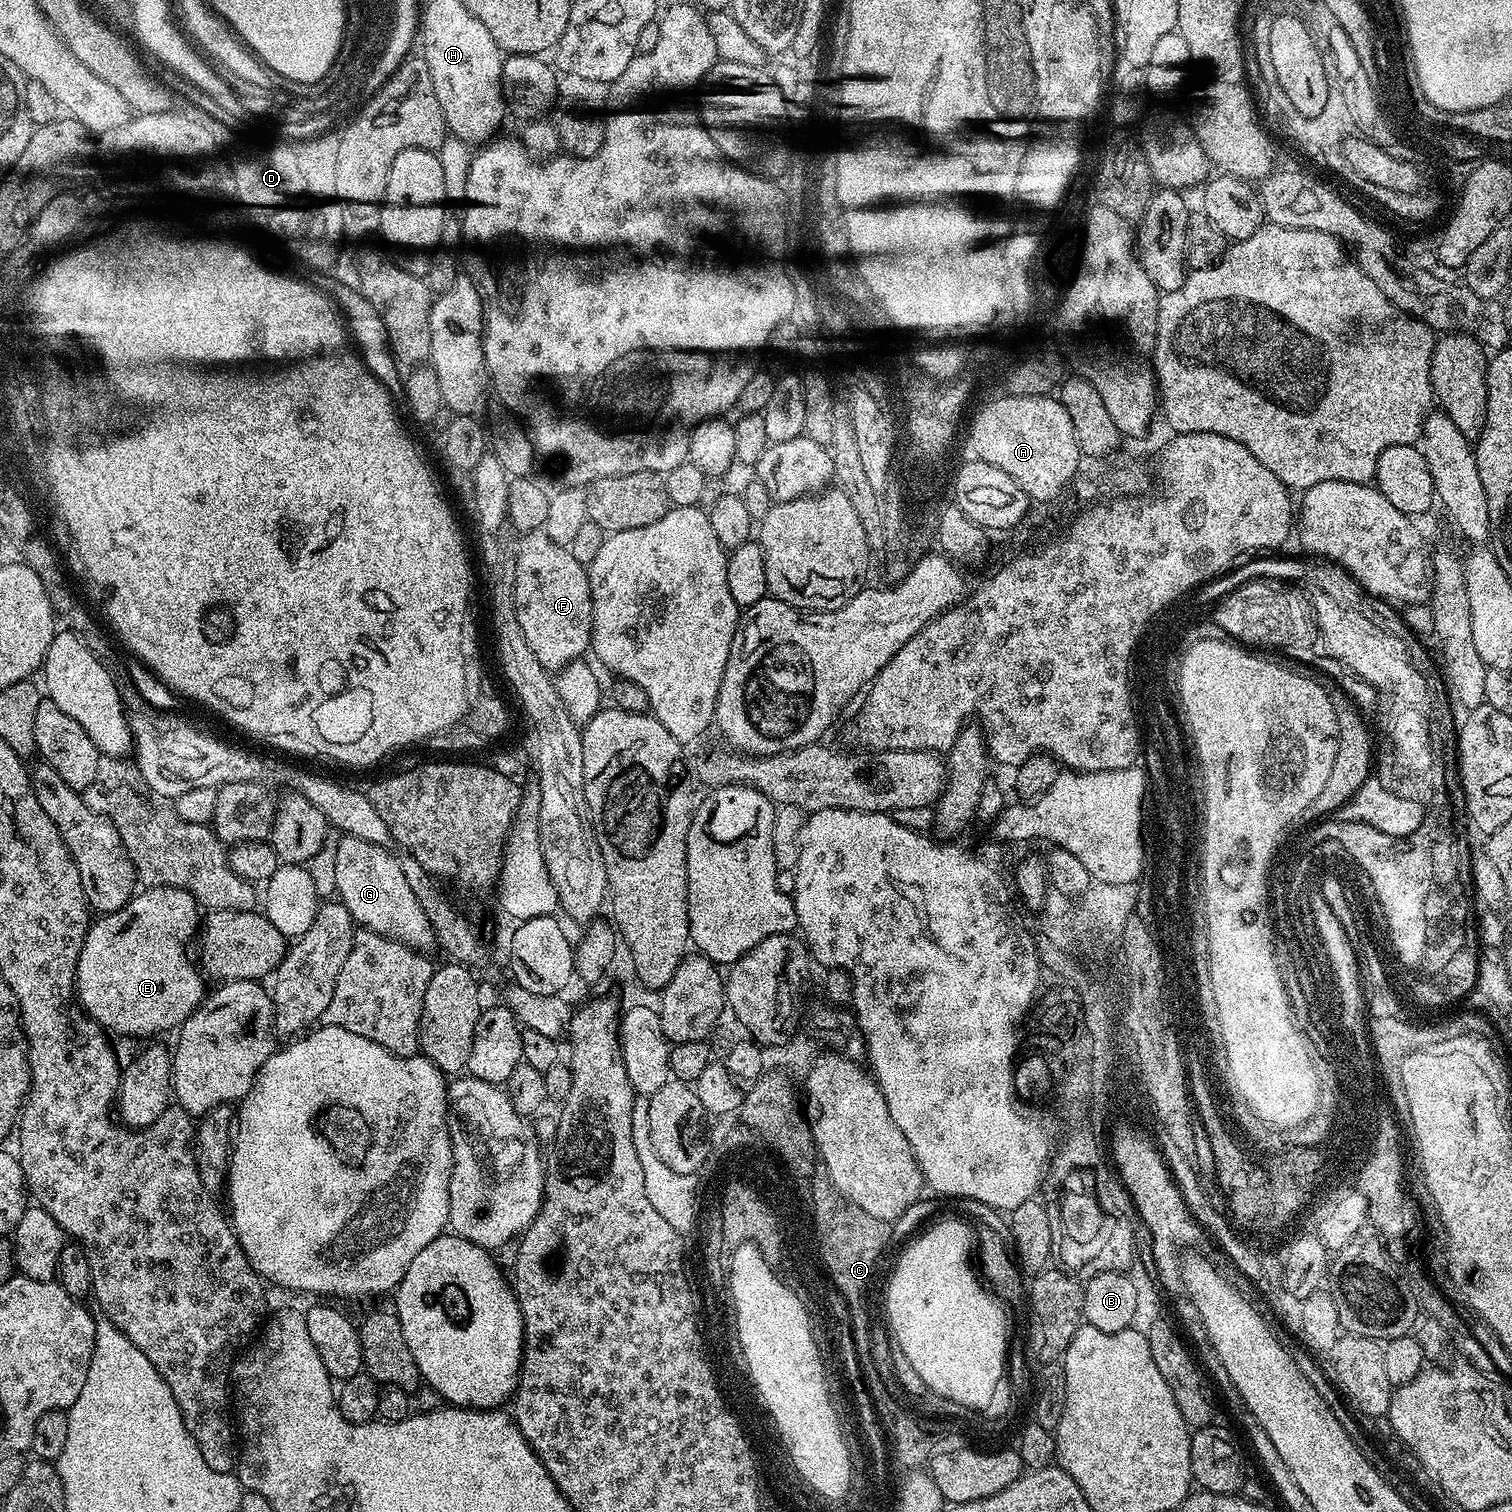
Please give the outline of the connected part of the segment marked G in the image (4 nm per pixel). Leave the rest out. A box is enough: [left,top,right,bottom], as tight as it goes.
[336,835,436,952]

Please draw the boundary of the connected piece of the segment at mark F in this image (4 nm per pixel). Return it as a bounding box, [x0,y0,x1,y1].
[514,531,592,670]

